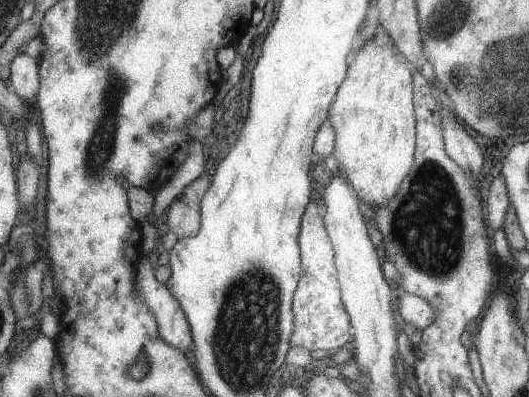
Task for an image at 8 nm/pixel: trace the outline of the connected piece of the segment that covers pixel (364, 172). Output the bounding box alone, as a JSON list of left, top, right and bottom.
[328,38,415,210]

